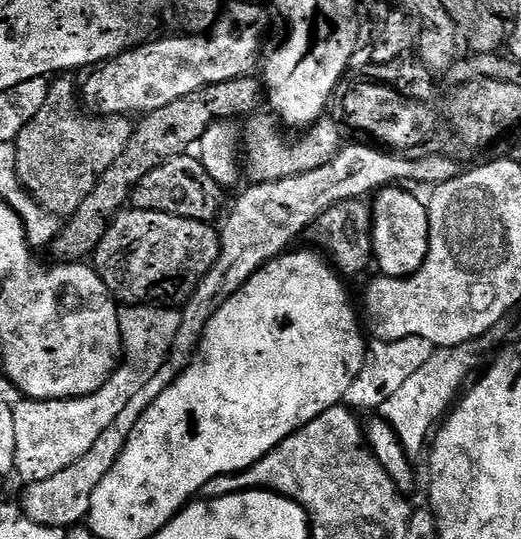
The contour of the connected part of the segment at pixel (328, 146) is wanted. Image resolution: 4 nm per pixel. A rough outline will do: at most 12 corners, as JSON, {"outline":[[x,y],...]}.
{"outline":[[322,117],[288,143],[257,127],[243,143],[243,171],[274,183],[327,165],[343,146]]}

